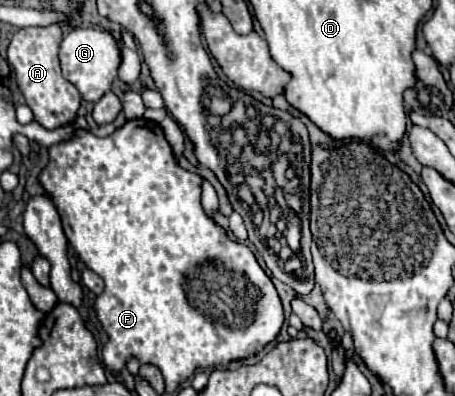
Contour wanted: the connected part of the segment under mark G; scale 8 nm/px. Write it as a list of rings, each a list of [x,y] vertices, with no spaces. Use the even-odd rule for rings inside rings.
[[[77,27],[73,29],[61,43],[59,49],[63,77],[67,77],[85,101],[99,101],[117,79],[117,69],[121,65],[121,47],[117,39],[109,31],[101,31],[97,27]]]

